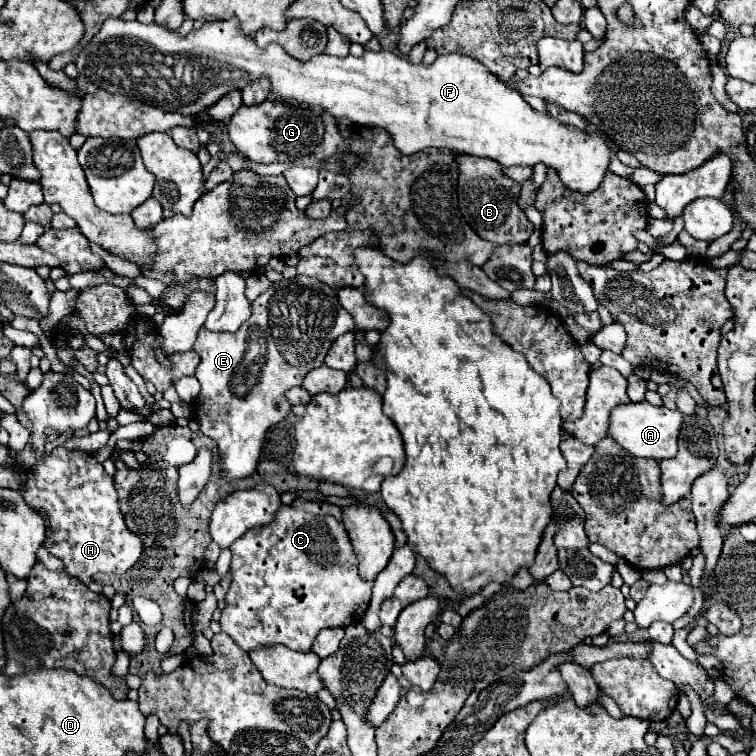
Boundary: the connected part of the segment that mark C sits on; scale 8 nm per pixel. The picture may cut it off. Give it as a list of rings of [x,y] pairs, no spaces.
[[[299,499],[291,505],[281,505],[273,523],[269,525],[263,525],[263,527],[253,527],[249,529],[249,533],[245,533],[241,539],[237,539],[231,547],[231,553],[233,553],[233,561],[231,561],[231,587],[225,595],[225,609],[221,611],[221,629],[233,637],[237,641],[237,645],[243,649],[243,651],[251,651],[259,645],[275,645],[275,643],[281,643],[281,645],[287,645],[289,649],[295,649],[295,651],[311,651],[311,645],[317,637],[317,633],[323,629],[323,627],[347,627],[351,623],[357,623],[363,613],[367,611],[369,607],[369,599],[371,599],[371,587],[373,583],[369,581],[363,581],[357,573],[357,555],[353,551],[353,545],[351,545],[351,539],[347,535],[347,529],[343,525],[343,509],[333,505],[333,513],[317,513],[313,511],[313,507],[305,505],[305,499]]]

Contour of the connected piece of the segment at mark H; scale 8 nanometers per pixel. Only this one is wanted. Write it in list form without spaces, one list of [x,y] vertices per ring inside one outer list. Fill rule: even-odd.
[[[65,447],[53,449],[49,459],[31,469],[23,497],[29,507],[33,507],[35,511],[45,509],[45,513],[49,515],[55,535],[45,539],[45,547],[51,555],[59,557],[65,563],[67,573],[77,577],[79,581],[89,583],[91,577],[99,571],[121,575],[139,561],[143,543],[139,537],[127,531],[117,505],[115,483],[91,453],[67,451]]]

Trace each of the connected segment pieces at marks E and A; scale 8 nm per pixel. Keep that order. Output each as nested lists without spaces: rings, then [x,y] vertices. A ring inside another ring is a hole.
[[[305,275],[271,283],[271,287],[253,301],[251,309],[253,309],[253,315],[249,317],[249,321],[243,323],[243,327],[237,333],[213,333],[209,329],[201,329],[193,345],[193,351],[201,357],[201,363],[195,373],[195,377],[201,383],[201,393],[195,399],[195,419],[201,425],[201,431],[207,437],[211,437],[219,447],[219,457],[221,457],[219,479],[223,483],[245,479],[255,473],[263,439],[265,439],[265,431],[271,425],[283,421],[287,413],[291,411],[291,405],[283,397],[283,393],[295,385],[301,385],[303,377],[311,369],[323,365],[323,359],[331,343],[339,335],[345,335],[355,329],[351,315],[339,305],[337,293],[331,287],[319,283],[317,279],[305,277]],[[275,327],[279,331],[277,337],[273,337]],[[281,351],[299,353],[299,361],[307,361],[307,363],[301,363],[299,367],[289,365],[285,357],[281,355]]]
[[[649,401],[641,403],[627,403],[619,405],[611,413],[611,423],[609,423],[609,435],[623,445],[631,455],[635,457],[649,457],[655,461],[661,459],[671,459],[677,453],[677,439],[681,425],[685,421],[685,415],[679,409],[667,409],[667,407],[657,407],[651,405]]]

